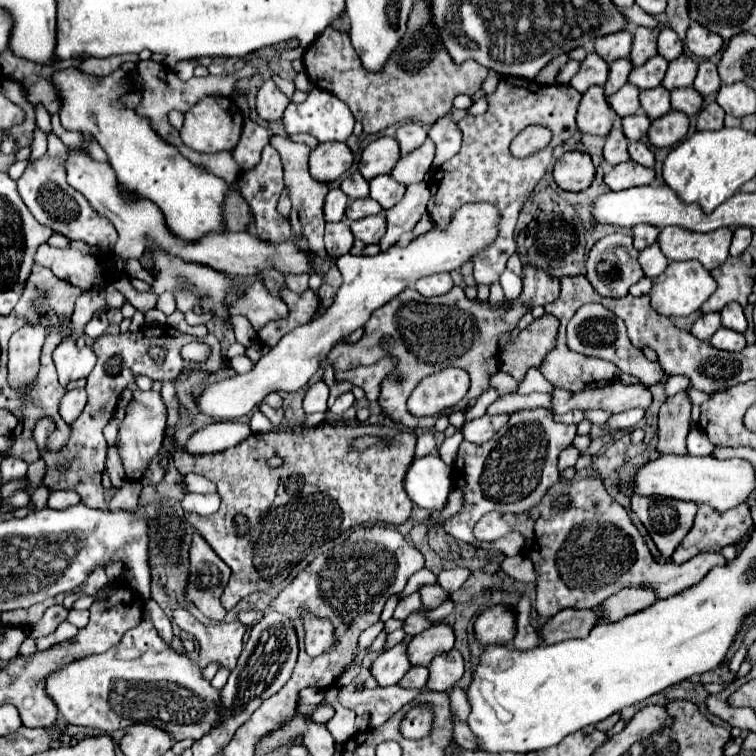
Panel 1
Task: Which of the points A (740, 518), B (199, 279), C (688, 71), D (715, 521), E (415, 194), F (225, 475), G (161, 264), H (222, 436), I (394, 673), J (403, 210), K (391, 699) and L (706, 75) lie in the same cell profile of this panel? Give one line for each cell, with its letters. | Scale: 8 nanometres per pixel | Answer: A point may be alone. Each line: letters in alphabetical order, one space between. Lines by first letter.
A D
B G
C
E J
F
H
I
K
L

